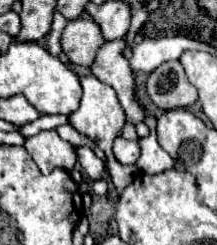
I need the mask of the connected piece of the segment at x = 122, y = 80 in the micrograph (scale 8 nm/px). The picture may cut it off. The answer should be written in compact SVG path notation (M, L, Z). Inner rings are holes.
M112 40L112 42L102 44L96 52L96 60L90 66L90 70L98 80L116 88L120 104L126 114L124 128L128 128L130 124L134 126L134 132L136 132L135 125L143 121L145 115L134 95L133 71L130 70L126 56L122 54L124 46L126 46L124 40Z

